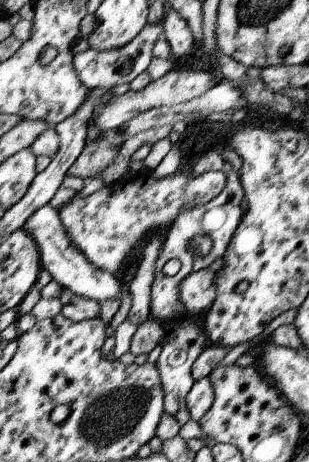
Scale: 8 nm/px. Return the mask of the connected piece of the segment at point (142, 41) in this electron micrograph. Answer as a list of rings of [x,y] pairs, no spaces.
[[[164,14],[161,21],[155,25],[149,22],[136,34],[134,40],[130,40],[126,46],[122,48],[112,48],[110,50],[94,50],[88,48],[84,52],[75,53],[72,57],[74,64],[74,72],[78,74],[78,78],[82,80],[84,86],[90,89],[108,90],[118,84],[130,84],[136,76],[146,71],[153,54],[152,49],[156,46],[158,39],[162,38],[164,32]]]

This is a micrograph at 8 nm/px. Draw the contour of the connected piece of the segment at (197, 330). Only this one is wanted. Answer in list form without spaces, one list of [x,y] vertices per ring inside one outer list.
[[[186,308],[180,312],[178,318],[172,318],[172,320],[162,324],[164,326],[164,337],[167,340],[161,340],[162,352],[160,352],[155,364],[163,386],[164,410],[170,416],[174,416],[180,426],[184,426],[191,419],[186,397],[194,383],[191,375],[192,363],[209,344],[207,333],[202,327],[202,323],[198,322],[196,318],[192,318]]]

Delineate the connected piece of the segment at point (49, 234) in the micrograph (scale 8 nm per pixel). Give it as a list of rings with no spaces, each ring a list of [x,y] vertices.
[[[46,204],[40,210],[36,210],[26,220],[23,228],[36,242],[40,256],[40,269],[48,270],[50,276],[63,289],[68,288],[72,294],[84,296],[88,300],[96,300],[98,303],[102,302],[102,300],[116,300],[116,298],[120,298],[120,291],[124,288],[120,279],[112,276],[106,270],[96,268],[92,262],[86,260],[86,256],[76,248],[76,244],[72,244],[72,240],[70,240],[70,236],[68,236],[68,232],[66,232],[60,220],[60,215],[56,207]]]

